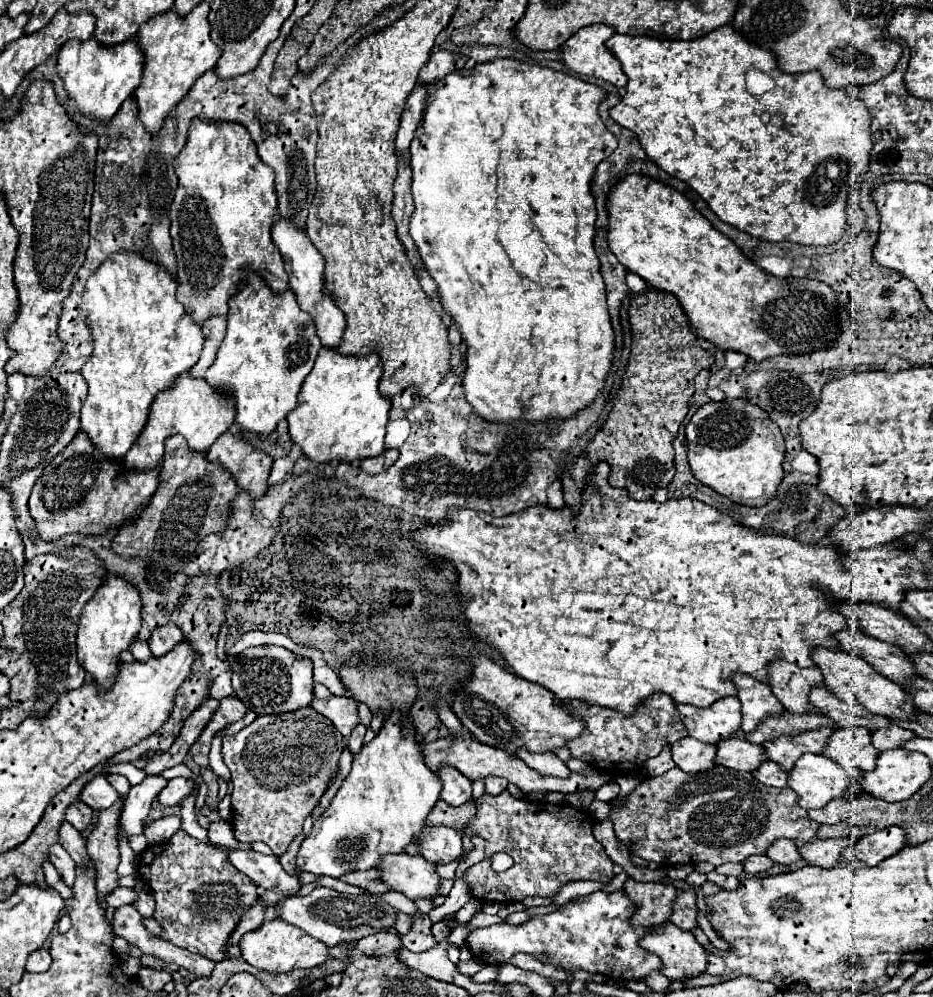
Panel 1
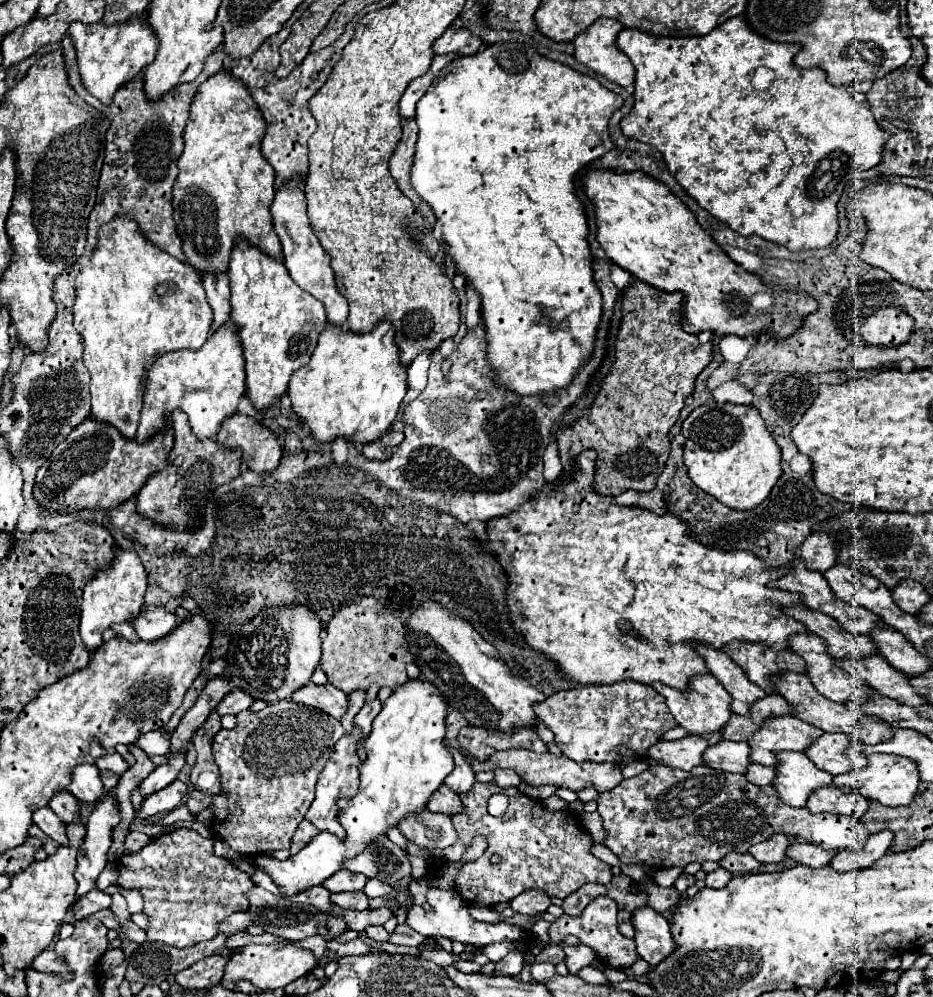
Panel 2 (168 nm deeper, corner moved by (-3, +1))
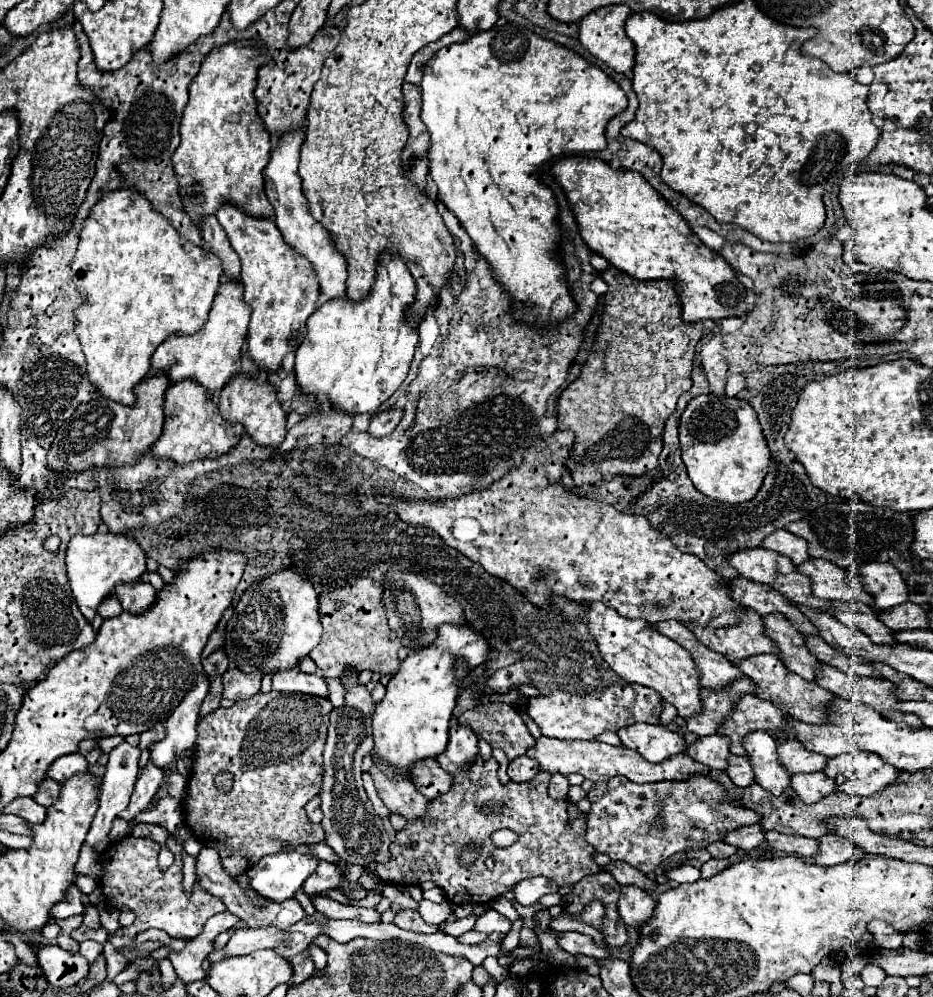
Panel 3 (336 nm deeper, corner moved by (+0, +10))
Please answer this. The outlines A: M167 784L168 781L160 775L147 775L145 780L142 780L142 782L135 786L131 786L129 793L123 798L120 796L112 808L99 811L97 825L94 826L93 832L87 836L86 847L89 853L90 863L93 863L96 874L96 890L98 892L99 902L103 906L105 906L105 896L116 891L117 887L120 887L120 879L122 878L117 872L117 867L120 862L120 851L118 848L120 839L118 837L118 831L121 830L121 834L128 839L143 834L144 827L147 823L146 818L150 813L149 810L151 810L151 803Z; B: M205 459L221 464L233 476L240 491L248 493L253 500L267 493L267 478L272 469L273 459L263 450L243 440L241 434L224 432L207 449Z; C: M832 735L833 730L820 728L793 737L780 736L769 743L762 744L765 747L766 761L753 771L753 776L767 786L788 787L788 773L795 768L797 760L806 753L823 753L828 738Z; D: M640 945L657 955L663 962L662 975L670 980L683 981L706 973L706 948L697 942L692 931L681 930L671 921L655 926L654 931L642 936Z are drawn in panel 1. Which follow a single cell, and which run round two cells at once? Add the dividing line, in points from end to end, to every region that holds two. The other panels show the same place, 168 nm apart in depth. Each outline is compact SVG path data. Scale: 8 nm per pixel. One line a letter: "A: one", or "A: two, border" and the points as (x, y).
A: two, border (123, 798), (117, 813), (118, 830)
B: one
C: two, border (766, 760), (769, 759), (778, 763), (787, 773)
D: one

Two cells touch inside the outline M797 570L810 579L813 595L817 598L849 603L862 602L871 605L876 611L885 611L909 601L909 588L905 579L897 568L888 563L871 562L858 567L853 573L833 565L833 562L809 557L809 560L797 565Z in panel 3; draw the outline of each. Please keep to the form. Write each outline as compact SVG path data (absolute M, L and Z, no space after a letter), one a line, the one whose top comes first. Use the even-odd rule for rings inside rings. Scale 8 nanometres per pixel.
M809 557L797 565L797 570L810 579L813 595L817 598L873 605L874 598L866 593L861 577L833 562Z
M871 562L858 567L854 574L861 577L866 593L874 598L871 608L876 611L885 611L909 601L908 585L893 565Z

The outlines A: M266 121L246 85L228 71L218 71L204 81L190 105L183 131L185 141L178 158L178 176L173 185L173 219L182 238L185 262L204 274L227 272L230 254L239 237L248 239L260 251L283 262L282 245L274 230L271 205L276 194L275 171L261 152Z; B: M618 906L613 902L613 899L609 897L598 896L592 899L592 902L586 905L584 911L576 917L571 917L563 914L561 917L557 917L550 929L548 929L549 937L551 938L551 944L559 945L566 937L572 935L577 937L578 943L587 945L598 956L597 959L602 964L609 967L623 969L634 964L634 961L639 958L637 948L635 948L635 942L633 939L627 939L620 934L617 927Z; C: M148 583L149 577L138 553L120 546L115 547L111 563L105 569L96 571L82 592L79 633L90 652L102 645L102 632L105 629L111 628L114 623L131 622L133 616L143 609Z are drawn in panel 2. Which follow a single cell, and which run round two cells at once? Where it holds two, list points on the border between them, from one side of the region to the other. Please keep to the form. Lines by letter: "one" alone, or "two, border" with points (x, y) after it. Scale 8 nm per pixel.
A: one
B: one
C: one

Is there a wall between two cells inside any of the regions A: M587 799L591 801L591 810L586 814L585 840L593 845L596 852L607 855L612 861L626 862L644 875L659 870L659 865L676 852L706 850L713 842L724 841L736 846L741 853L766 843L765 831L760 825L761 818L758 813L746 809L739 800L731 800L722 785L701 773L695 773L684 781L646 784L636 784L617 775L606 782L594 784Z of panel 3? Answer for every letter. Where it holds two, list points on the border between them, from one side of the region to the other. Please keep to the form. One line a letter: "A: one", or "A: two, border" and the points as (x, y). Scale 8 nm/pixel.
A: two, border (759, 823), (742, 825), (738, 829), (733, 829), (725, 836), (724, 840)

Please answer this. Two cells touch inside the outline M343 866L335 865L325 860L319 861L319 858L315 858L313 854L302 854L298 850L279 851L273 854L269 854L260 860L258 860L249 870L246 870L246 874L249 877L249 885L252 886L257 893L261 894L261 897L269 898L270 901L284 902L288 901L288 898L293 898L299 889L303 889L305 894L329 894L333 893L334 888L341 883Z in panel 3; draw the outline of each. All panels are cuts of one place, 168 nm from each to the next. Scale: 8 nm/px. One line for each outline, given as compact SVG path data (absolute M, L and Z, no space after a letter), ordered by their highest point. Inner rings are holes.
M298 850L279 851L258 860L246 874L249 885L261 897L270 901L284 902L293 898L304 882L319 865L313 854L302 854Z
M325 860L319 861L319 865L313 874L307 878L302 886L305 894L329 894L341 883L343 866L335 865Z

